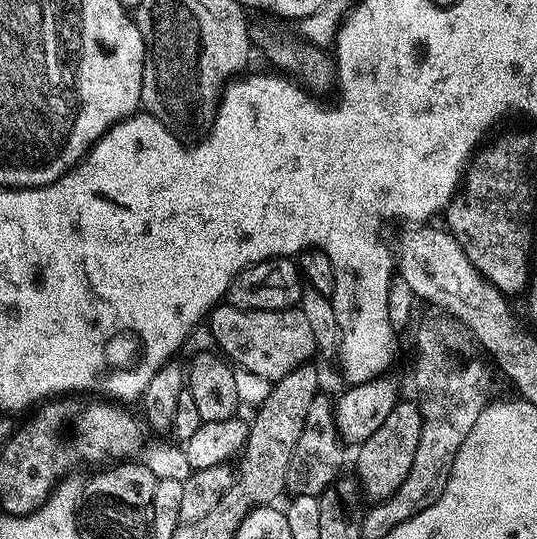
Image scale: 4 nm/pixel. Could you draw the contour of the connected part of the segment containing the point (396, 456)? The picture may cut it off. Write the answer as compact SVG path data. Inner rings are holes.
M398 401L397 406L391 408L387 420L383 420L382 426L375 431L375 436L371 436L371 440L364 442L355 452L355 477L362 495L388 496L399 492L399 484L407 480L407 472L411 472L411 464L415 464L415 448L419 448L420 431L421 410L416 401Z

